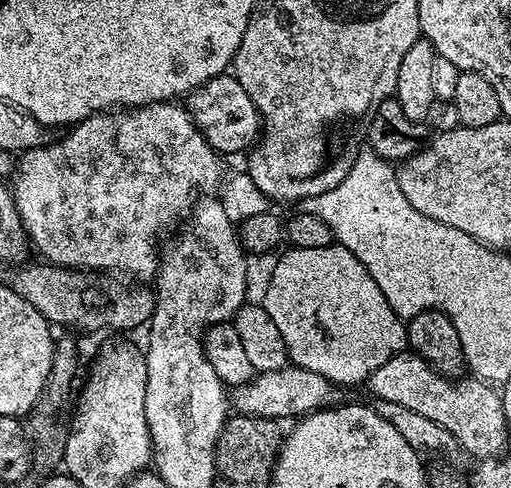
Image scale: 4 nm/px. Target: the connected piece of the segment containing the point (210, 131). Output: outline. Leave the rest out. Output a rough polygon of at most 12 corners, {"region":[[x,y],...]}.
{"region":[[234,74],[186,96],[191,120],[220,156],[261,138],[257,105]]}

